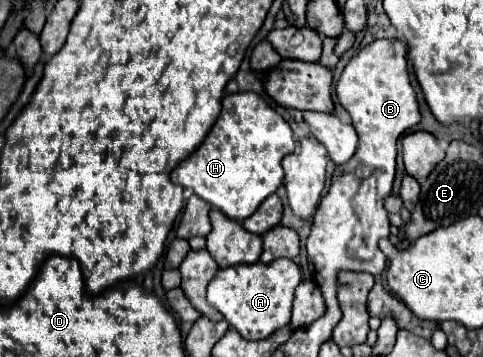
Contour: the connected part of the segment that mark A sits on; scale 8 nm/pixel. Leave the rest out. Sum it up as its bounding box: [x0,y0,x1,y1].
[207,258,301,340]

